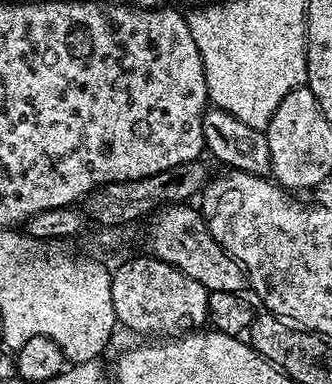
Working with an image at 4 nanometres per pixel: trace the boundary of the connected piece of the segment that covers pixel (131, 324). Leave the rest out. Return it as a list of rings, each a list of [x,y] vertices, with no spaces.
[[[151,255],[133,257],[117,269],[115,267],[111,277],[111,299],[112,305],[115,306],[117,322],[122,328],[125,326],[135,333],[145,335],[141,337],[178,338],[200,330],[208,322],[209,292],[206,287],[162,259],[154,259]]]

